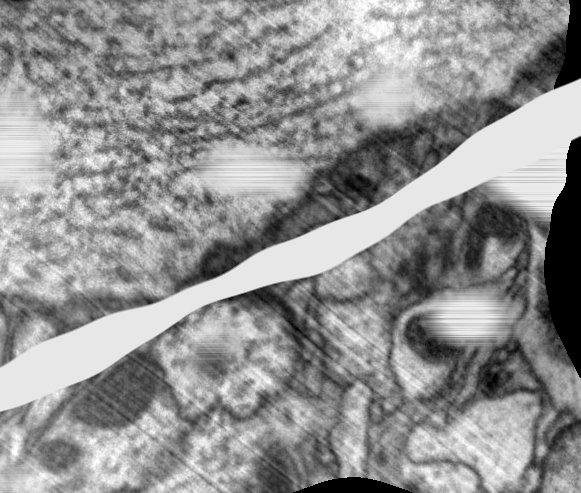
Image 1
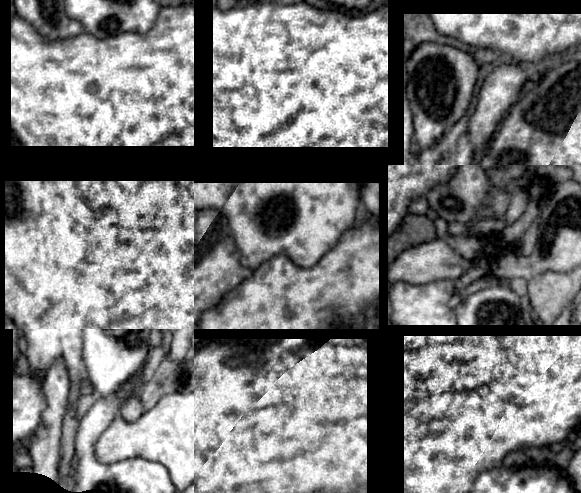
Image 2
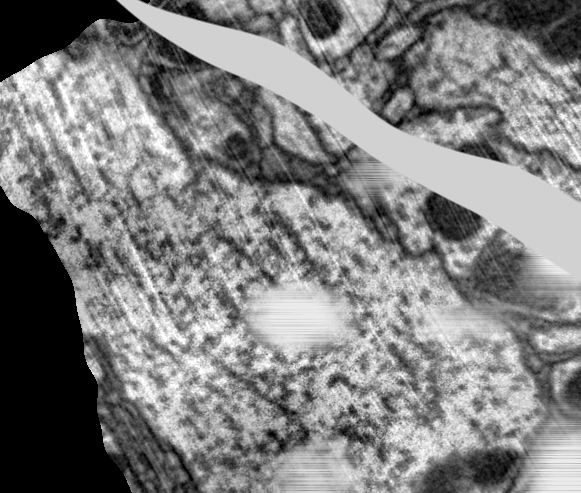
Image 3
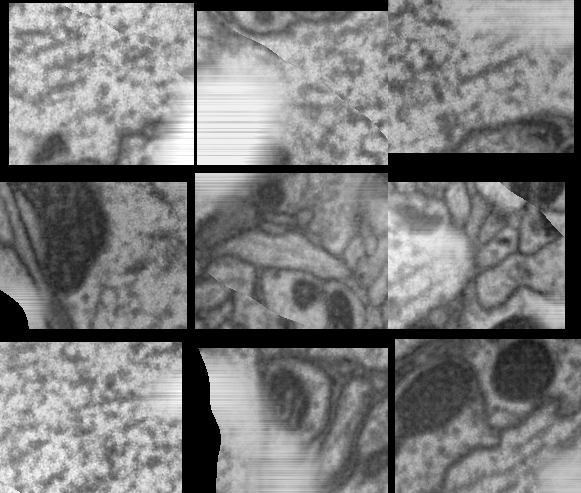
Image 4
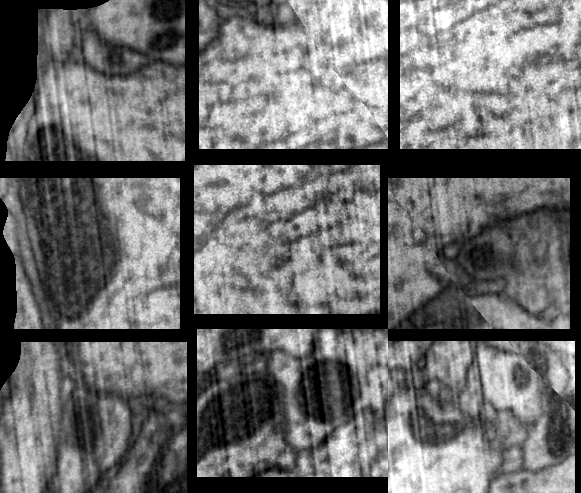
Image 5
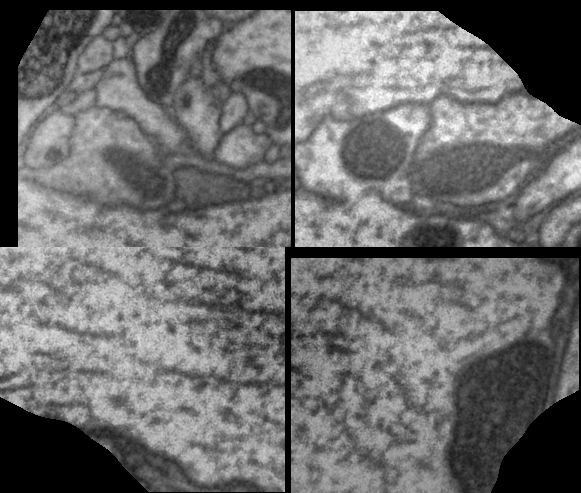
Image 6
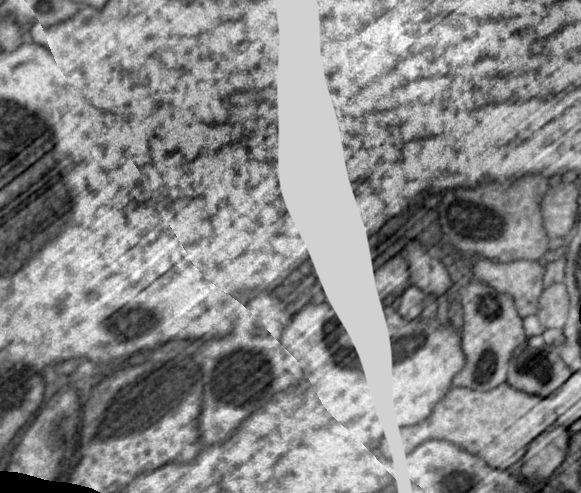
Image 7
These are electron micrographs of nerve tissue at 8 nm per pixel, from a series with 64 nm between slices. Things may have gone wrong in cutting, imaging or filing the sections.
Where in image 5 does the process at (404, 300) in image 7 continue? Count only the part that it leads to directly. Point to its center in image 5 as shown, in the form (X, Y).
(471, 398)

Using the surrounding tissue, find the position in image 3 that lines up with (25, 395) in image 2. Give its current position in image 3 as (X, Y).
(438, 57)

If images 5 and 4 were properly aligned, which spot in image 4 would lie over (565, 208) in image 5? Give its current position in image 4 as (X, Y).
(544, 121)

